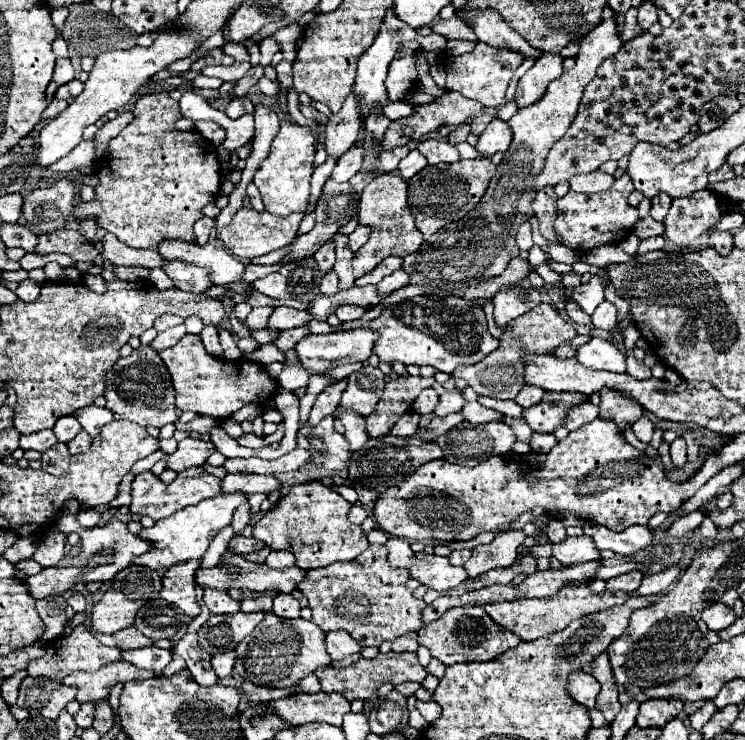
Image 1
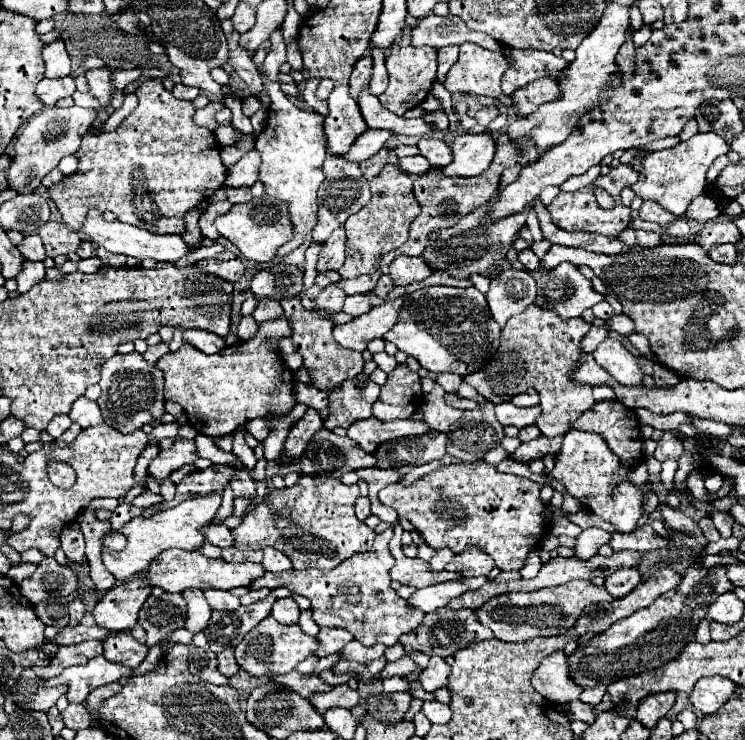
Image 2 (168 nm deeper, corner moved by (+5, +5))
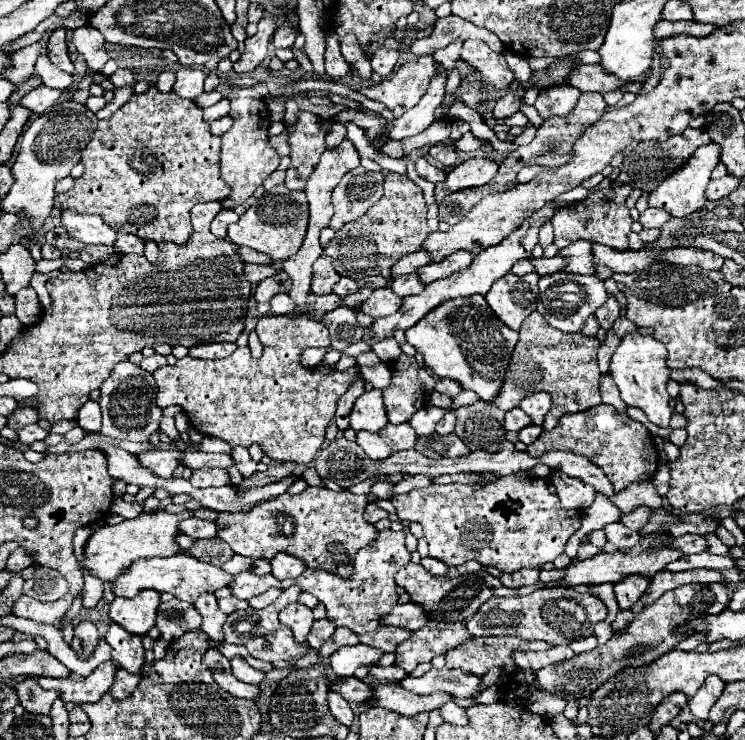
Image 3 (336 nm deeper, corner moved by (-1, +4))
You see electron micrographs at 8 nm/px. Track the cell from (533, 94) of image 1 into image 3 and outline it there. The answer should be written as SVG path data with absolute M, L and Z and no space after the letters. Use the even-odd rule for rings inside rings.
M561 86L561 88L547 88L537 96L535 108L543 120L551 116L567 116L579 100L581 92L573 86Z

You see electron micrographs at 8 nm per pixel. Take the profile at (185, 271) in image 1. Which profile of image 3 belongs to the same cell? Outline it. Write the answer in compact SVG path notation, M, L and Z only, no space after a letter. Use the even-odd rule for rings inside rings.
M245 264L245 276L257 284L259 280L265 280L265 278L271 278L279 272L279 268L275 266L261 266L261 264Z

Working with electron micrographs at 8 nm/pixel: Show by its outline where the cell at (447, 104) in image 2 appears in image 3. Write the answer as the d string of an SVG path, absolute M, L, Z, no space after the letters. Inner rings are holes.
M471 132L463 134L459 140L455 140L455 142L453 142L453 146L455 146L457 150L461 150L461 152L477 152L483 144L485 144L485 140L475 138Z

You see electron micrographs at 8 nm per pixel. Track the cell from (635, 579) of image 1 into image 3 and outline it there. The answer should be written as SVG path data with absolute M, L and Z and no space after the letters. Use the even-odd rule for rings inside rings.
M629 576L629 580L621 580L621 584L615 584L615 594L621 610L631 608L647 590L651 580L645 580L645 576Z

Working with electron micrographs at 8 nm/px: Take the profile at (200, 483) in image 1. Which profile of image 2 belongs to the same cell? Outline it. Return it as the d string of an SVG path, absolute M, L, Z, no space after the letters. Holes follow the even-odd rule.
M145 489L141 495L137 495L133 499L133 505L135 507L149 507L149 505L155 505L155 503L161 503L163 501L163 495L159 493L151 493L149 489Z

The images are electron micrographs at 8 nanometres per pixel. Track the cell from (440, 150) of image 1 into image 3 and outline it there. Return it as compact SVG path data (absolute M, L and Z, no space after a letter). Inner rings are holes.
M445 142L445 144L435 144L435 146L429 148L429 156L435 158L435 160L439 160L439 162L445 164L445 166L453 166L455 160L457 160L457 150L455 150L449 142Z

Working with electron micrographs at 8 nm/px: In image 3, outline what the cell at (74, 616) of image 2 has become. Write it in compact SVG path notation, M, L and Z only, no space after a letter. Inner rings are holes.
M81 622L79 626L75 626L75 636L79 636L83 642L83 656L91 656L91 652L95 652L99 642L97 628L91 622Z

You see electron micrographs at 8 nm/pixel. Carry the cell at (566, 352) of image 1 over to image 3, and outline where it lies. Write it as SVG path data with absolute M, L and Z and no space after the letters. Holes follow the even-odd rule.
M617 318L615 320L615 324L613 324L613 330L617 332L617 336L625 336L625 334L631 334L631 332L635 332L639 326L637 324L633 324L631 320L627 320L627 318Z

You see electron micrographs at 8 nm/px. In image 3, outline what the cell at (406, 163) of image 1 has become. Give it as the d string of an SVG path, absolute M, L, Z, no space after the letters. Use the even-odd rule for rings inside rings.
M419 158L419 160L415 162L415 168L417 168L417 174L419 174L423 180L429 180L429 182L433 182L433 184L443 182L445 176L447 176L441 168L429 164L425 158Z

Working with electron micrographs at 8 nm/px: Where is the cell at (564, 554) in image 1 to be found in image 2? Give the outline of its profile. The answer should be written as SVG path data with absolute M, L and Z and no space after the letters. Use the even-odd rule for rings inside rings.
M595 527L585 529L585 531L577 537L577 545L573 547L575 559L581 559L581 561L591 559L591 557L597 553L597 549L607 543L609 537L611 537L611 535L609 535L607 531L603 531L603 529L595 529Z

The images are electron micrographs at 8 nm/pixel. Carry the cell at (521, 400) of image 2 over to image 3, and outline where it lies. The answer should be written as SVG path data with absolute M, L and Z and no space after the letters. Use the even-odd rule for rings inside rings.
M537 392L537 394L527 396L525 400L521 400L519 408L533 420L533 424L543 426L545 414L547 414L549 408L551 408L551 396L549 396L547 392Z

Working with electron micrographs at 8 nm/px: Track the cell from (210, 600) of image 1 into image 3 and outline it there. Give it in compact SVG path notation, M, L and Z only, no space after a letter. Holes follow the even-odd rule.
M229 596L229 598L221 598L219 600L219 608L225 614L231 614L231 612L237 612L237 610L247 610L249 608L249 602L247 600L239 600L235 596Z

